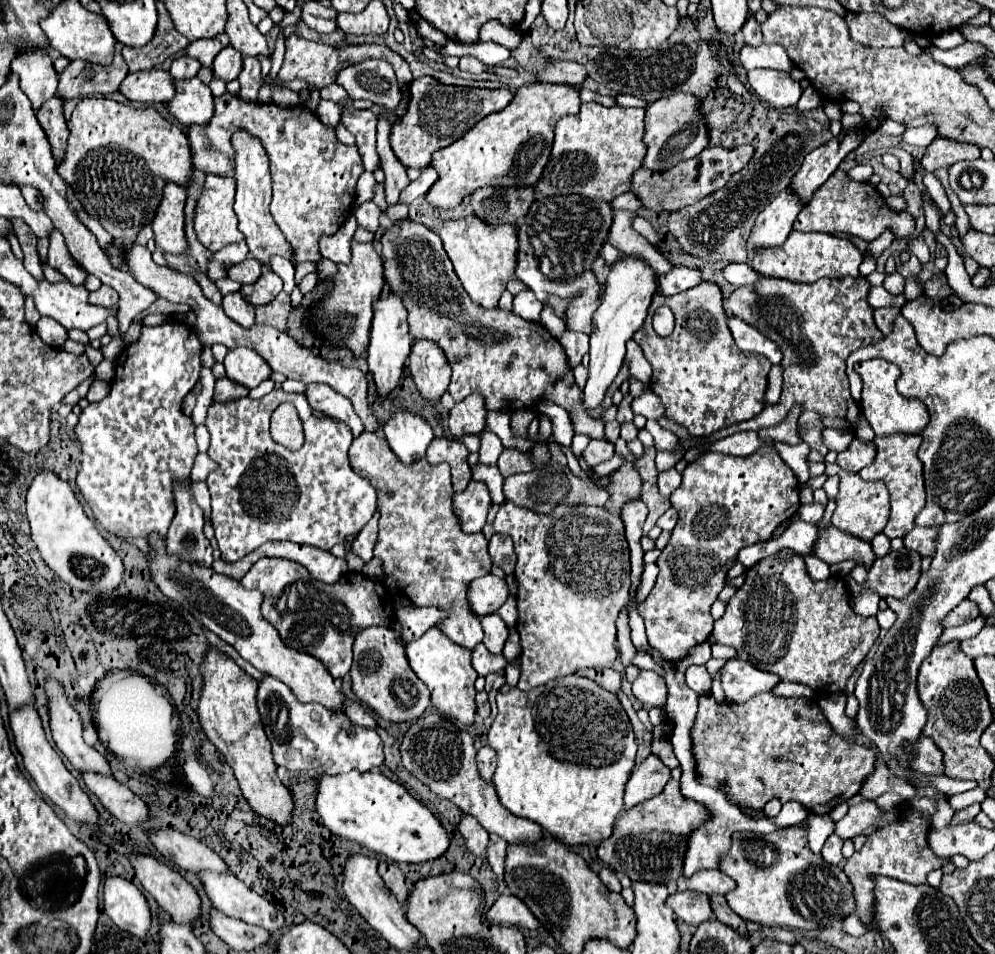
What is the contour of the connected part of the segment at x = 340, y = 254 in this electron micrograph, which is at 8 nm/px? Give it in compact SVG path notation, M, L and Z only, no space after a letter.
M350 216L336 234L320 238L320 254L336 264L348 264L350 262L350 242L352 242L356 228L358 226L354 222L354 216Z

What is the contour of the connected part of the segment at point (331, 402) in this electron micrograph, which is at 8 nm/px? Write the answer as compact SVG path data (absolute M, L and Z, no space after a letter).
M306 384L306 398L314 410L332 414L334 418L346 422L352 428L354 436L362 434L362 420L356 416L352 402L348 402L348 398L344 398L342 394L336 394L336 390L324 384Z

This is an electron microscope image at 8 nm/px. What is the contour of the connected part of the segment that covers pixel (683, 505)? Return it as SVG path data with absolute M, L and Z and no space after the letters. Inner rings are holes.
M792 408L792 412L788 414L788 418L786 418L782 424L760 430L758 434L760 434L762 446L760 446L760 450L756 450L756 452L750 454L750 456L744 456L744 458L742 458L742 456L728 456L728 454L722 454L722 452L704 452L700 458L696 458L694 462L690 462L690 464L686 466L686 470L682 472L682 484L680 484L680 486L672 492L672 496L670 496L672 506L678 510L678 524L676 524L676 528L674 528L674 532L672 532L672 538L670 538L668 546L662 550L662 554L660 554L660 558L658 558L658 566L660 566L658 580L656 580L654 588L650 590L648 598L638 606L638 612L640 612L640 616L644 618L644 624L646 624L648 642L650 642L652 648L658 650L658 654L660 654L664 660L670 660L670 662L682 660L682 658L688 656L688 650L692 650L694 646L698 646L698 644L702 644L702 642L708 640L708 636L710 636L710 632L712 632L712 624L714 624L714 618L710 616L710 606L712 606L712 602L718 598L720 590L724 588L726 572L728 572L728 568L736 562L736 556L738 556L740 548L768 540L770 534L774 532L774 528L776 528L778 524L790 520L790 518L798 512L798 508L800 508L800 498L798 498L798 494L800 494L800 482L798 482L796 474L792 472L792 468L780 458L778 450L774 448L774 442L786 442L786 444L800 444L800 442L802 442L800 430L796 430L796 426L798 426L798 416L800 416L800 410L798 410L798 408Z

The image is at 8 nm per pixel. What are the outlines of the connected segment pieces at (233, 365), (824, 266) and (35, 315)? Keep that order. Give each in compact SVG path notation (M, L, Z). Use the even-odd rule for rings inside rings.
M234 348L224 358L226 376L246 388L256 388L262 380L272 374L266 360L248 348Z
M792 232L788 240L784 242L782 248L778 250L762 250L760 254L754 256L752 268L758 270L762 276L774 276L774 278L784 278L792 282L816 282L818 278L860 278L858 266L862 264L864 254L848 240L848 238L838 238L834 234L822 234L822 232Z
M26 297L25 300L25 320L32 326L40 319L41 315L35 307L33 298Z

